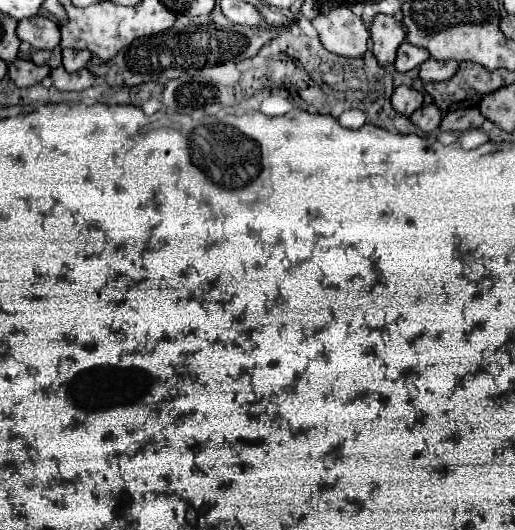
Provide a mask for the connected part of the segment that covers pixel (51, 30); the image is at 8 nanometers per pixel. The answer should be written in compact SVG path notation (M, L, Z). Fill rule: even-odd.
M34 16L30 20L18 22L18 38L28 42L34 50L52 50L60 44L60 28L54 20L46 16Z

